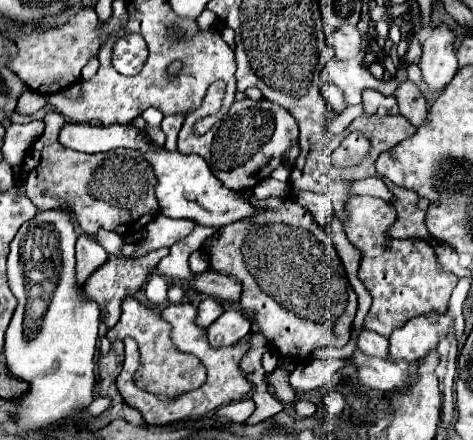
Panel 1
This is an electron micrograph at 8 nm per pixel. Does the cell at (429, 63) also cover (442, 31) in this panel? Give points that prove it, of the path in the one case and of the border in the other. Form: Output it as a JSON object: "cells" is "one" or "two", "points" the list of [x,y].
{"cells":"one","points":[[435,47]]}

